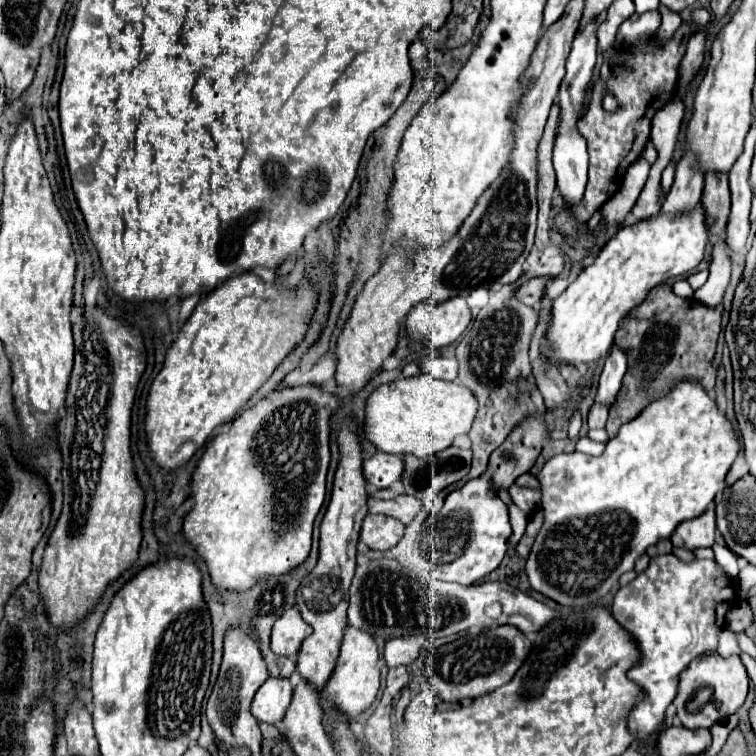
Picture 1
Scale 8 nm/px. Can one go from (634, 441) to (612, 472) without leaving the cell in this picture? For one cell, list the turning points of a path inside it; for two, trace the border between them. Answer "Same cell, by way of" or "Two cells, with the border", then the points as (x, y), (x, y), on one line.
Same cell, by way of (642, 450), (615, 472)

